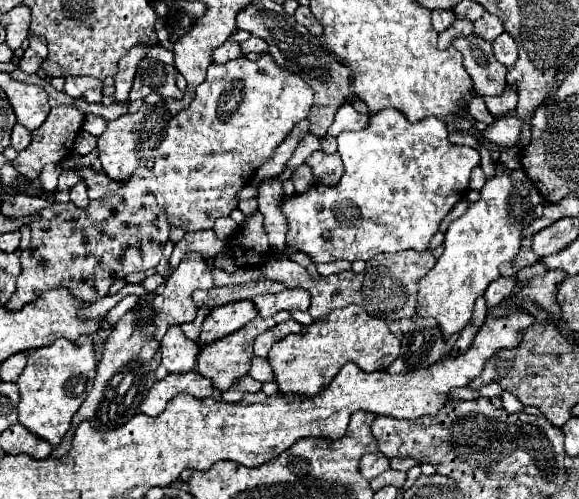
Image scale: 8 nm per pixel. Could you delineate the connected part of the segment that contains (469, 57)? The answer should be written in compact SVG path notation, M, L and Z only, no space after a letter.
M472 33L468 37L456 37L452 41L452 47L464 55L466 71L472 77L474 91L478 95L486 97L504 91L506 67L496 61L490 41L480 39Z

